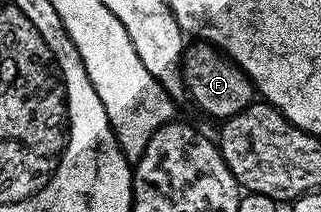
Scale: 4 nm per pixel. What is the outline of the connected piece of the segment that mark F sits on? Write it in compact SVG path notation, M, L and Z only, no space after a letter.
M195 40L183 49L183 86L186 95L207 116L216 116L219 122L245 110L256 99L255 85L239 69L234 60L220 52L206 40Z

